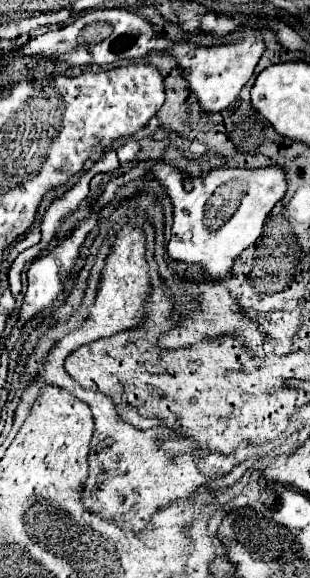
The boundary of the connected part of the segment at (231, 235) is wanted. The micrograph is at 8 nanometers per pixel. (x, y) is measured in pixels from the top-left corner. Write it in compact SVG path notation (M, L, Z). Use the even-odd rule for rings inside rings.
M156 163L150 171L154 171L154 181L164 189L174 209L172 237L168 241L170 259L186 267L200 265L210 281L222 281L230 275L240 253L260 237L264 219L286 193L286 177L278 167L256 171L216 167L210 169L206 179L192 179L190 189L184 187L186 173L166 163Z

